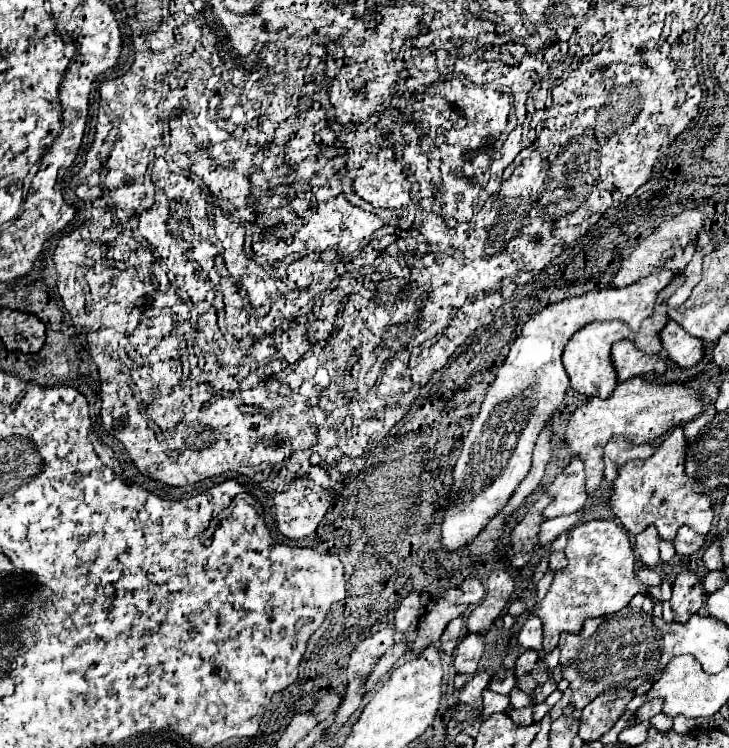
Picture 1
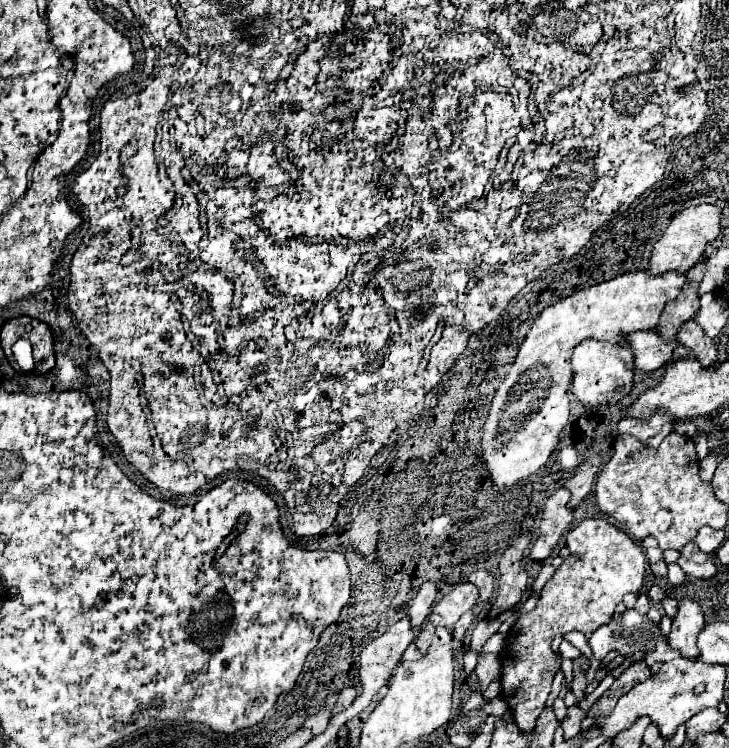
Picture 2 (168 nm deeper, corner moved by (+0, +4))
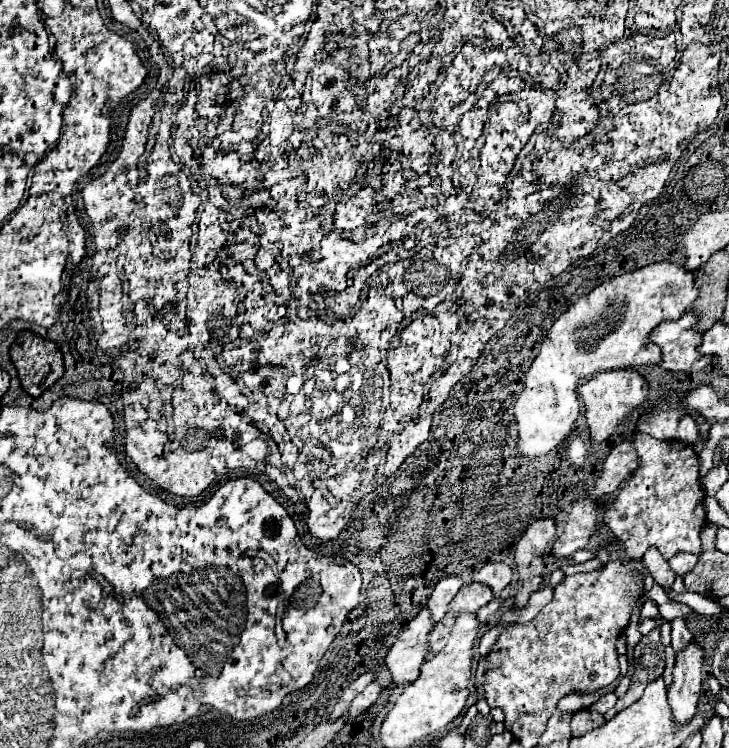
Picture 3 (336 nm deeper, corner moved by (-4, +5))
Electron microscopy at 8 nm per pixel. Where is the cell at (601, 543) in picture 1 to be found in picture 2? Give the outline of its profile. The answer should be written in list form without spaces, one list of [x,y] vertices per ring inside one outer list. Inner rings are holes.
[[[588,518],[588,520],[582,520],[578,526],[574,526],[566,534],[566,548],[570,550],[570,556],[564,558],[564,562],[556,568],[554,576],[542,588],[536,608],[518,618],[514,628],[508,632],[508,642],[500,650],[502,698],[508,702],[512,714],[516,718],[516,724],[522,732],[532,732],[536,718],[542,712],[546,698],[550,694],[552,678],[560,670],[560,658],[556,658],[550,648],[552,638],[556,634],[564,634],[570,630],[580,630],[580,632],[584,632],[586,638],[590,638],[590,634],[598,626],[610,622],[616,606],[622,602],[622,596],[628,592],[638,592],[644,584],[646,558],[644,558],[640,544],[636,540],[632,540],[626,532],[616,528],[614,524],[606,522],[604,518]]]

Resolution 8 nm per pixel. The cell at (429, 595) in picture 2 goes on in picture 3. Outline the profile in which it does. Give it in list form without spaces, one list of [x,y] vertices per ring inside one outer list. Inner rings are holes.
[[[446,577],[438,581],[434,593],[428,599],[428,609],[432,611],[432,619],[440,621],[446,615],[446,609],[452,601],[452,597],[464,587],[464,581],[460,577]]]

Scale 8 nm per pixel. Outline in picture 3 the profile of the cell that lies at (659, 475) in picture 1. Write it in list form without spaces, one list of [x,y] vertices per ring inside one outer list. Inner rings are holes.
[[[638,433],[634,437],[634,447],[640,457],[640,469],[618,489],[616,499],[604,511],[604,523],[610,527],[614,537],[622,543],[622,549],[628,559],[638,561],[644,557],[646,549],[656,547],[662,557],[668,561],[676,553],[694,553],[700,555],[700,529],[706,523],[704,511],[704,493],[698,479],[698,455],[692,445],[682,441],[658,441],[650,435]]]

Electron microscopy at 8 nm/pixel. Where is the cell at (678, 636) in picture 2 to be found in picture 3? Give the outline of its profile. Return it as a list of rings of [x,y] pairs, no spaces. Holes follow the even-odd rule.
[[[696,641],[688,645],[688,649],[676,655],[674,683],[668,691],[668,703],[676,727],[680,727],[680,723],[688,723],[688,719],[696,713],[696,707],[700,703],[702,661],[704,661],[704,651]]]

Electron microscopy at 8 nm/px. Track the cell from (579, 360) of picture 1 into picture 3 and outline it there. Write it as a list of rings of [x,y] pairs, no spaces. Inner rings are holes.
[[[618,369],[594,375],[588,383],[580,385],[580,395],[584,399],[592,441],[594,445],[600,445],[614,435],[616,427],[624,421],[626,415],[630,415],[638,405],[642,405],[648,399],[648,383],[634,369]]]

